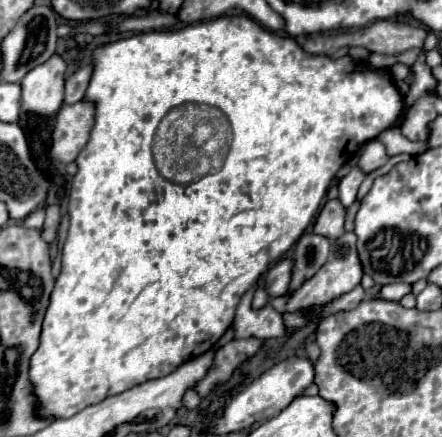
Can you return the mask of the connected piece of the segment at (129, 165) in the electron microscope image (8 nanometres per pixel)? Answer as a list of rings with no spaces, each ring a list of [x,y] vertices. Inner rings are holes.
[[[248,16],[216,18],[178,30],[144,32],[94,50],[94,74],[86,90],[86,100],[96,102],[96,120],[88,144],[76,158],[78,172],[74,176],[68,206],[70,230],[62,250],[62,272],[56,278],[52,298],[42,322],[40,346],[36,354],[32,354],[28,372],[36,394],[36,414],[40,414],[40,418],[44,420],[70,418],[86,406],[98,404],[108,396],[124,392],[146,380],[162,378],[174,372],[180,364],[214,348],[222,334],[232,326],[232,318],[236,314],[236,306],[242,294],[260,278],[262,272],[266,272],[266,268],[270,268],[270,264],[274,264],[280,256],[286,254],[286,250],[304,234],[308,224],[314,220],[338,168],[354,156],[360,144],[372,140],[378,132],[390,128],[398,120],[404,104],[400,92],[390,80],[388,70],[370,70],[364,62],[354,62],[348,56],[342,56],[338,60],[330,60],[326,56],[310,56],[296,44],[296,40],[284,34],[266,32],[258,22]],[[186,102],[216,106],[228,116],[232,124],[232,144],[224,166],[210,176],[202,176],[200,180],[190,182],[188,190],[184,184],[174,184],[162,178],[152,158],[152,142],[160,120],[172,108]]]

